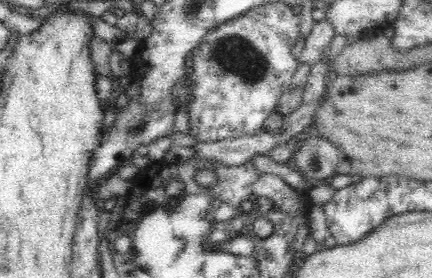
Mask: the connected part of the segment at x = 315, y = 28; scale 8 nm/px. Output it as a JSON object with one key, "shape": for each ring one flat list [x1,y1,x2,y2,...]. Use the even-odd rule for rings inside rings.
{"shape":[[326,19,320,22,307,22,304,32,306,46,304,46,301,64,318,64,324,48,327,48,335,36,334,26]]}

